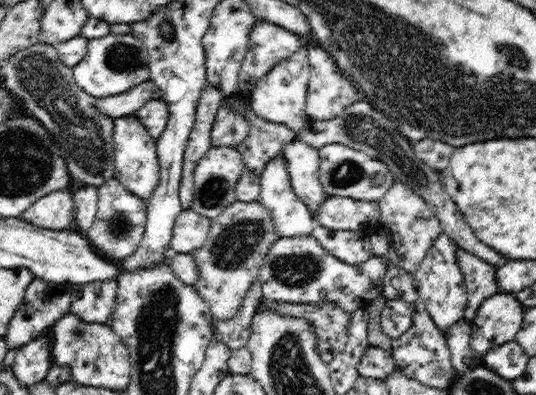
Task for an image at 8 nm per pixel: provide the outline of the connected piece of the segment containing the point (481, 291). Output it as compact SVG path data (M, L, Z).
M456 248L457 264L460 266L465 285L468 289L468 305L464 321L470 323L477 310L486 299L502 293L495 279L496 266L467 252L464 248Z

